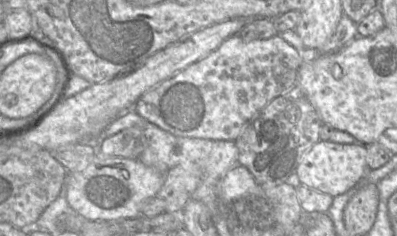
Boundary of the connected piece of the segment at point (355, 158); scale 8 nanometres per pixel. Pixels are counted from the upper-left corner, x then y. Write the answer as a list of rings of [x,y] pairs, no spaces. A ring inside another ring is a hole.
[[[320,139],[301,158],[296,174],[301,184],[335,198],[355,187],[369,170],[366,156],[367,150],[364,145]]]

